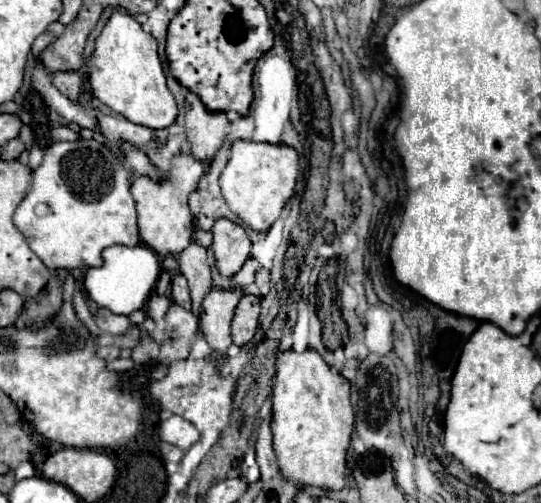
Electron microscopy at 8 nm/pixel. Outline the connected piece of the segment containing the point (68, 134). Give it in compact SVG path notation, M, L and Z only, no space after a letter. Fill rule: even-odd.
M56 127L52 129L52 139L54 141L76 141L80 135L68 127Z

